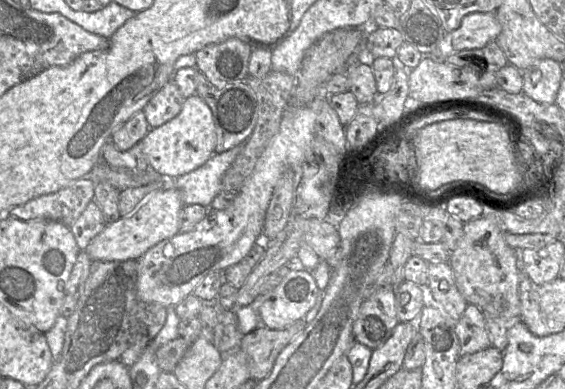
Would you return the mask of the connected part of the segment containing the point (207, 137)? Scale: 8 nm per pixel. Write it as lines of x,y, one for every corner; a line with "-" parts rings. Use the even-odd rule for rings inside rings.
198,95
185,98
178,115
163,125
150,129
139,142
149,165
163,178
177,178
202,166
217,144
216,127
207,103

